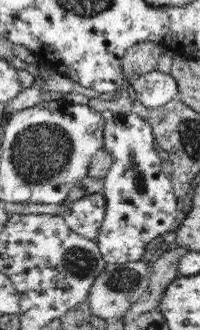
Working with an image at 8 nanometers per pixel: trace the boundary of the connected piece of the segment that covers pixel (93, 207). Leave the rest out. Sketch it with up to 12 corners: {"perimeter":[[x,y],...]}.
{"perimeter":[[103,195],[67,204],[73,232],[95,241],[105,214]]}

